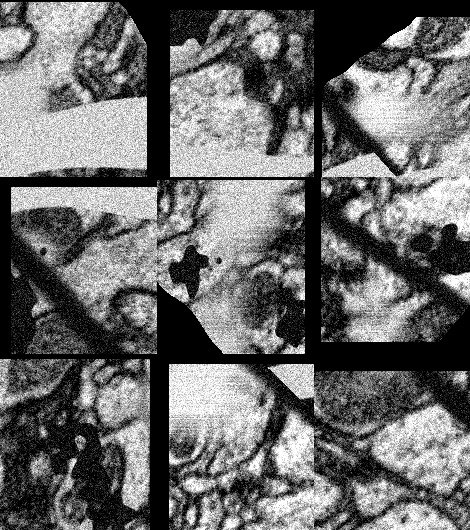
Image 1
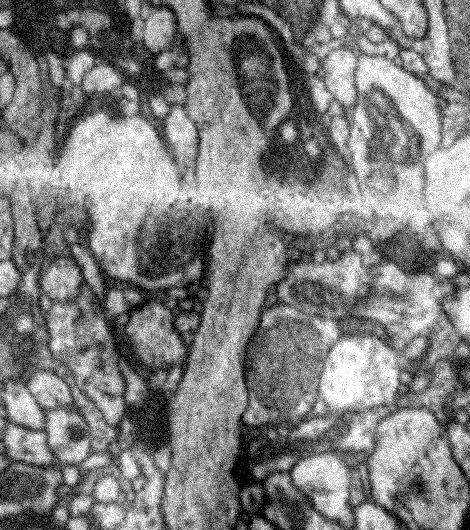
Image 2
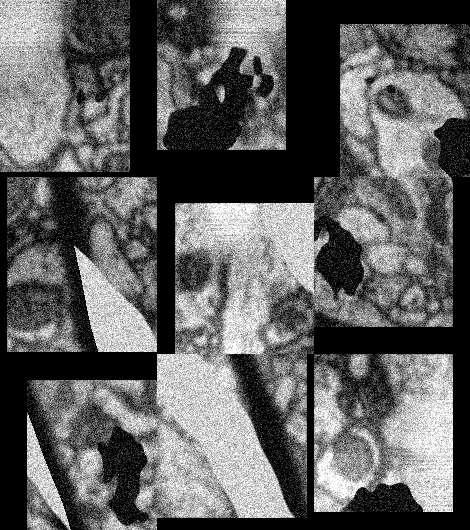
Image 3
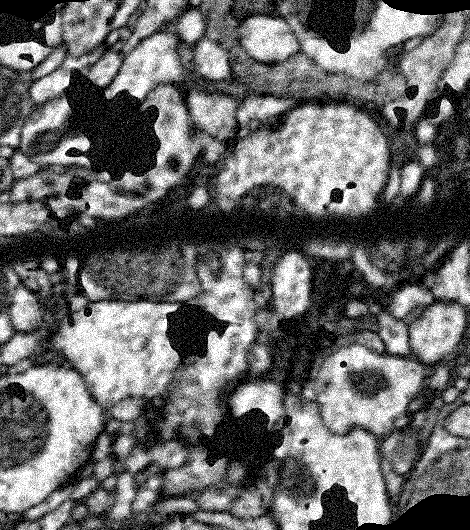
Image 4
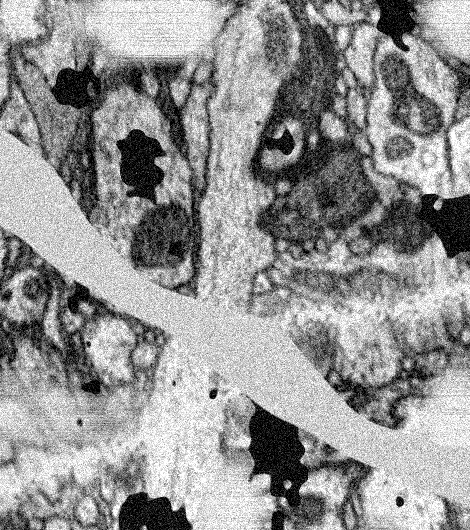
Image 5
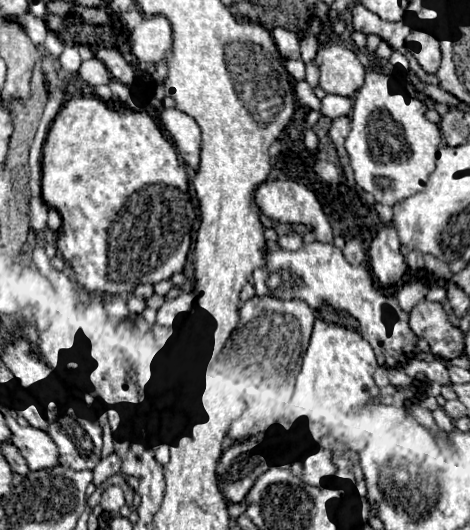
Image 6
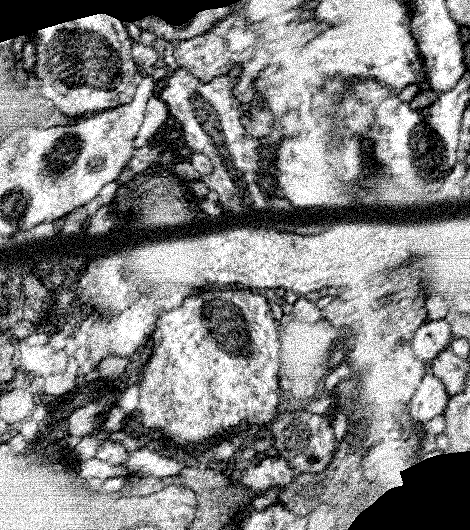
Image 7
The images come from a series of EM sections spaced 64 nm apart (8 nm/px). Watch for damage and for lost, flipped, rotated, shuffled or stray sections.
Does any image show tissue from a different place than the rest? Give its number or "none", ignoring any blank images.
none

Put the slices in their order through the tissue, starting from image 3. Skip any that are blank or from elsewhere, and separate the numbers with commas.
3, 7, 5, 2, 1, 6, 4

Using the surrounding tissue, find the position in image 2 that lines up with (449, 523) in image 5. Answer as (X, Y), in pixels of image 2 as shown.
(466, 499)

